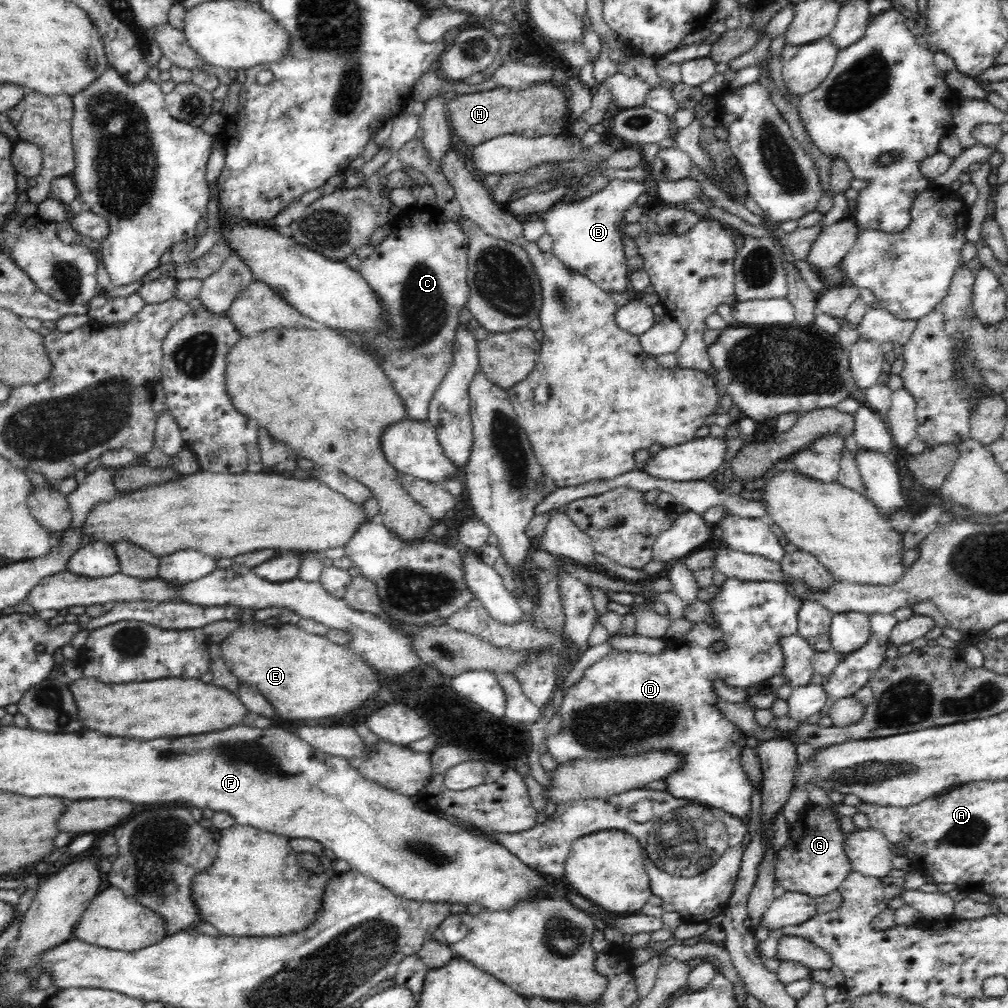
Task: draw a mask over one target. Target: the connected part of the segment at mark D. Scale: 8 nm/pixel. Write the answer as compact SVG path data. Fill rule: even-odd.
M728 578L720 588L720 593L714 598L714 600L708 601L712 608L715 624L708 623L694 623L692 630L690 630L682 639L670 641L670 645L665 648L661 654L642 654L640 652L617 652L611 650L604 658L598 660L594 665L586 668L583 672L583 676L572 685L564 694L561 705L559 706L559 712L557 716L550 720L546 728L546 732L542 742L547 746L550 757L554 757L556 766L565 765L578 759L607 759L610 757L619 757L622 754L640 754L640 752L646 752L646 750L652 750L652 748L662 748L662 750L676 750L676 755L682 754L686 760L684 760L684 768L676 774L672 774L670 778L666 778L666 784L668 784L668 792L676 798L686 799L691 803L698 803L705 805L713 809L720 809L740 820L744 821L744 818L750 814L752 808L752 788L753 784L750 782L748 775L741 765L741 750L748 745L751 739L741 730L738 729L732 722L728 721L722 711L718 711L717 702L722 699L715 692L713 687L714 679L721 679L728 683L730 686L738 687L739 689L746 689L749 686L760 686L760 684L766 683L766 680L776 674L781 674L781 670L784 665L784 653L782 653L782 647L780 647L780 640L786 635L796 634L798 626L798 614L800 612L800 606L802 606L802 600L797 595L790 595L786 591L786 587L780 582L752 582L742 581L741 579ZM718 642L724 642L727 647L726 650L718 653L715 650Z

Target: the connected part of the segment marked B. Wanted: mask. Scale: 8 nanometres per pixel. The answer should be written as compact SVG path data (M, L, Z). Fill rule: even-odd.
M612 180L604 189L595 192L591 196L577 201L565 202L558 199L540 218L545 223L547 234L554 240L552 253L562 261L564 266L570 270L587 276L596 286L601 287L607 293L624 292L628 290L628 276L631 268L626 263L626 254L624 252L624 212L636 204L639 196L646 192L644 182L634 182L634 180Z

